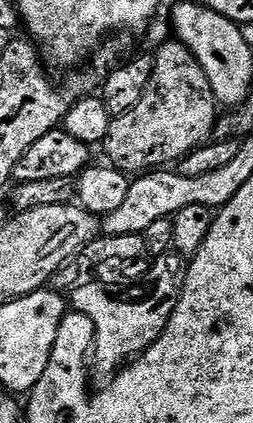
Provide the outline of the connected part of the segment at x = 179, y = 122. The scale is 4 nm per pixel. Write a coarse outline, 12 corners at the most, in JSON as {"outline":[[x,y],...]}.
{"outline":[[190,48],[154,51],[145,96],[101,144],[128,176],[178,163],[215,129]]}

